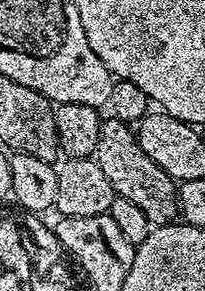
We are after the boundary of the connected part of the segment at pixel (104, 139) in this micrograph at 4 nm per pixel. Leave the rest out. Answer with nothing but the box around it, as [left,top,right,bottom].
[94,118,177,226]

